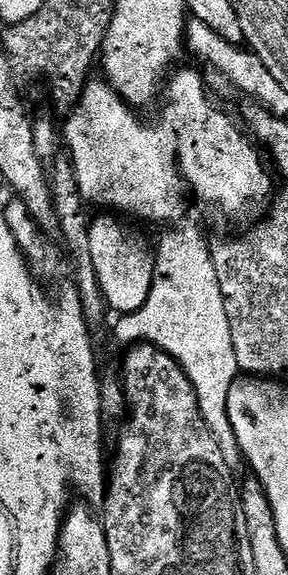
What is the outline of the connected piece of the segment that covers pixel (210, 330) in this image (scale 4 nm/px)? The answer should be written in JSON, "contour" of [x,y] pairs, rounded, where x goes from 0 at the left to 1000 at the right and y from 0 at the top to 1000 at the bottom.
{"contour":[[[646,388],[632,390],[639,395],[625,402],[587,403],[556,423],[545,423],[538,480],[517,503],[517,517],[503,530],[490,530],[490,537],[410,557],[417,562],[399,569],[399,583],[420,595],[441,597],[438,600],[524,597],[587,614],[632,635],[691,692],[691,715],[753,760],[781,788],[781,802],[806,816],[830,816],[830,810],[847,810],[851,797],[809,753],[809,739],[788,717],[795,677],[837,652],[823,635],[823,614],[809,607],[809,579],[795,572],[795,544],[781,544],[781,517],[767,517],[767,489],[753,489],[753,468],[740,461],[726,416],[715,416],[670,390]]]}

